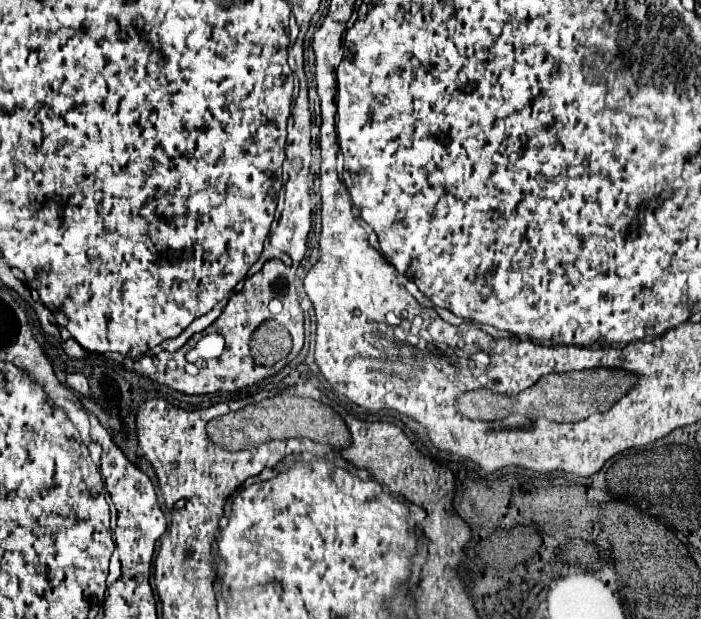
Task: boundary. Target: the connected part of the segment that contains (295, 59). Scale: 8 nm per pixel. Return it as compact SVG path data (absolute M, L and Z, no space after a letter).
M299 35L293 45L289 50L288 64L293 72L293 70L303 67L304 71L304 38L299 42Z

